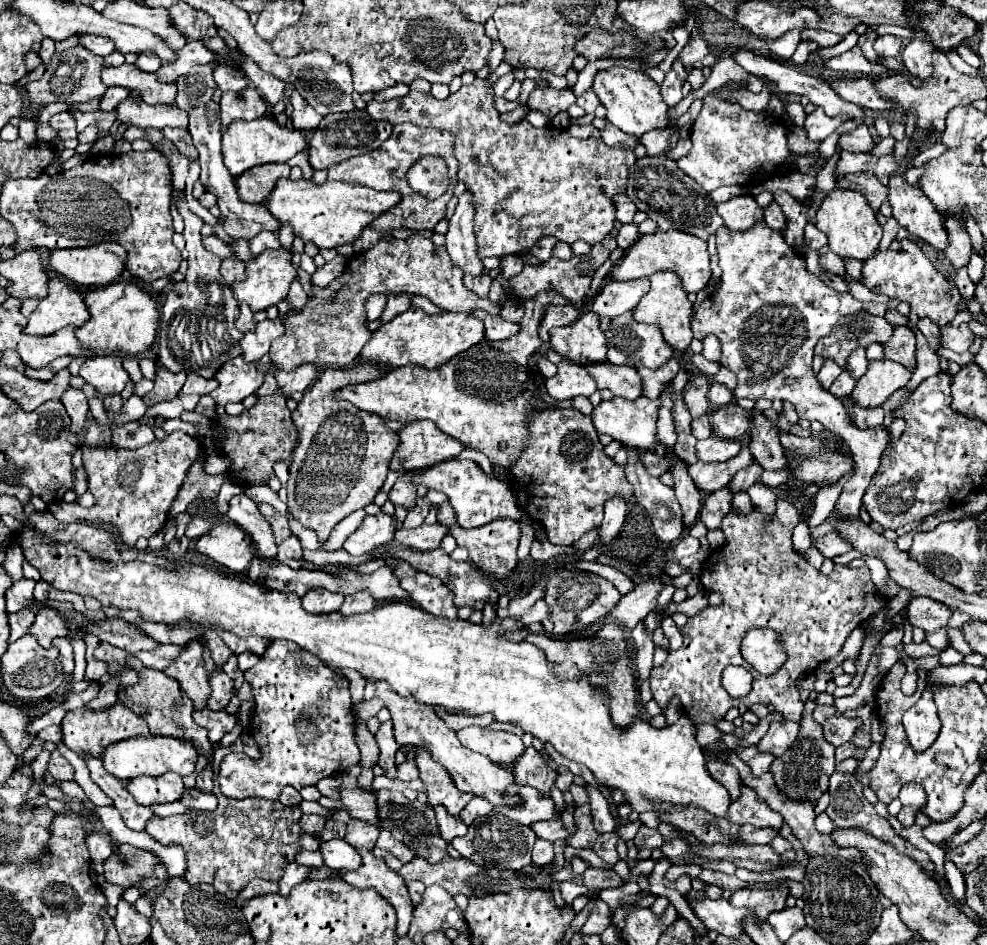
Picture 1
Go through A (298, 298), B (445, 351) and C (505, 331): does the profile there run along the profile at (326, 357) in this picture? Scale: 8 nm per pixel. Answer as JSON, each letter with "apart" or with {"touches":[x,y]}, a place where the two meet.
{"A":{"touches":[302,306]},"B":{"touches":[364,345]},"C":{"touches":[485,311]}}

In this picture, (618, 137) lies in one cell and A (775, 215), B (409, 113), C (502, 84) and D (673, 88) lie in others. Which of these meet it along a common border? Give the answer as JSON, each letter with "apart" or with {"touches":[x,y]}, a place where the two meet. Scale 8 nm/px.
{"A":"apart","B":{"touches":[614,147]},"C":"apart","D":"apart"}

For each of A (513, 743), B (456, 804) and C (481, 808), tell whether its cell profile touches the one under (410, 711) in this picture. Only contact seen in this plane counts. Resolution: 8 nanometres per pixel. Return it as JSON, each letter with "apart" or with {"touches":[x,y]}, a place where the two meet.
{"A":{"touches":[478,751]},"B":{"touches":[445,770]},"C":{"touches":[484,798]}}

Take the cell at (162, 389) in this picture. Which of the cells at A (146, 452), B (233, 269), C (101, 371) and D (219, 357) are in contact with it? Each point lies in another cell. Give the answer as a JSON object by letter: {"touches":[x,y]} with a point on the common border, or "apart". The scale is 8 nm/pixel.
{"A":"apart","B":"apart","C":"apart","D":{"touches":[168,369]}}

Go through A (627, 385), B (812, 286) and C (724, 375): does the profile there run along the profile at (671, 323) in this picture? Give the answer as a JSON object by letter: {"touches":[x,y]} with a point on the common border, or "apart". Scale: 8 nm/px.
{"A":"apart","B":{"touches":[690,326]},"C":"apart"}

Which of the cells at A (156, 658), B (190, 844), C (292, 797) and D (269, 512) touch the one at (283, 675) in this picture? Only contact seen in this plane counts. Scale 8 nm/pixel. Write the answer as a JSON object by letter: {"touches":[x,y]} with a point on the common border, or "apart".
{"A":"apart","B":{"touches":[249,797]},"C":{"touches":[288,785]},"D":"apart"}

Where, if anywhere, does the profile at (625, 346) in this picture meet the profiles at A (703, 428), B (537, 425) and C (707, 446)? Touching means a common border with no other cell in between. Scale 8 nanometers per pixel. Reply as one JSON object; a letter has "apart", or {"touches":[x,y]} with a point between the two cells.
{"A":"apart","B":"apart","C":"apart"}

